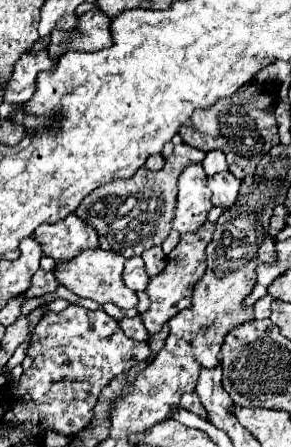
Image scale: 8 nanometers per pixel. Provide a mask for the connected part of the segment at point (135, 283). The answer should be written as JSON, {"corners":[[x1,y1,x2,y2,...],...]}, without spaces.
{"corners":[[131,258,125,262,125,268,123,268,123,282,125,286,129,286,133,292,139,292,139,290,145,290,147,288,147,282,149,282,149,276,145,272,145,264,143,264,143,258]]}

